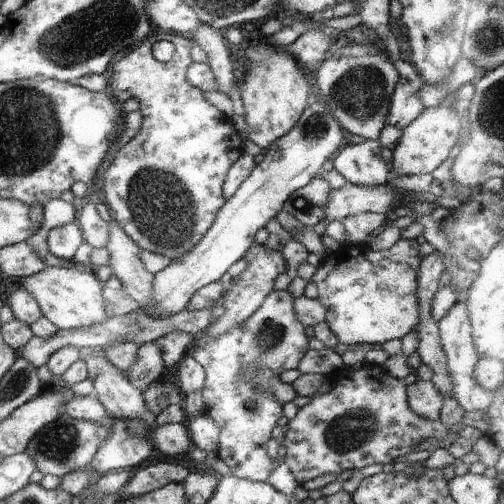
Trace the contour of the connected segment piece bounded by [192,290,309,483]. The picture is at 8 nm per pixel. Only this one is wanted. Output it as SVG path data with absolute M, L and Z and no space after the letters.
M273 290L252 317L232 326L226 334L208 340L198 338L200 344L192 357L204 368L205 386L202 392L203 415L218 428L216 454L237 478L267 483L272 470L279 465L267 455L272 430L283 416L283 405L274 400L270 390L242 380L244 366L264 366L278 378L286 370L297 369L302 356L309 350L306 330L294 314L293 297L288 290Z

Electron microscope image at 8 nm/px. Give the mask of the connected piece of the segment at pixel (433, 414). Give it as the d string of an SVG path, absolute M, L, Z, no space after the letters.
M418 380L407 386L409 408L424 420L440 421L442 398L432 381Z

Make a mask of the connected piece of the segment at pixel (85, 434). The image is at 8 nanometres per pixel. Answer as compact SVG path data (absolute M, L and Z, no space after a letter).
M66 413L62 418L54 420L52 424L44 426L42 430L30 440L26 454L34 458L36 469L43 475L53 475L62 478L65 475L86 469L91 464L100 442L104 442L111 430L112 423L96 424L88 420L74 420Z

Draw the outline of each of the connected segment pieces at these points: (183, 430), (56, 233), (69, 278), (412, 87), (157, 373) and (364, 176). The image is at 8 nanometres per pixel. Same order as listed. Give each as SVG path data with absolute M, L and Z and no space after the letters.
M164 424L154 427L150 440L152 447L165 456L180 456L193 449L187 424Z
M76 222L64 224L50 230L48 234L48 251L60 260L71 260L83 244L84 236Z
M45 267L34 276L23 279L21 288L32 292L32 296L40 304L43 317L48 318L59 330L76 331L78 328L90 328L92 324L100 324L107 317L103 300L104 286L92 271L84 271L82 268Z
M416 78L414 82L396 84L388 114L386 114L386 125L394 126L402 131L422 113L425 107L418 98L418 90L423 82L420 78Z
M145 343L138 350L136 362L128 368L126 378L132 386L144 393L160 381L164 368L164 354L158 344Z
M367 139L355 146L346 146L334 158L334 169L346 179L346 183L370 188L387 185L387 182L391 180L391 171L387 166L387 162L382 159L381 152L379 140Z

